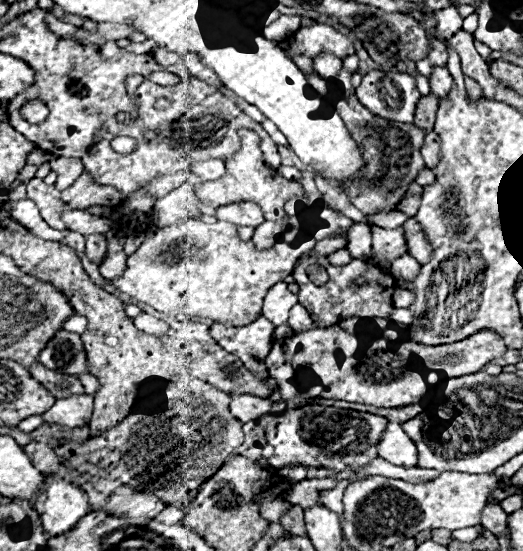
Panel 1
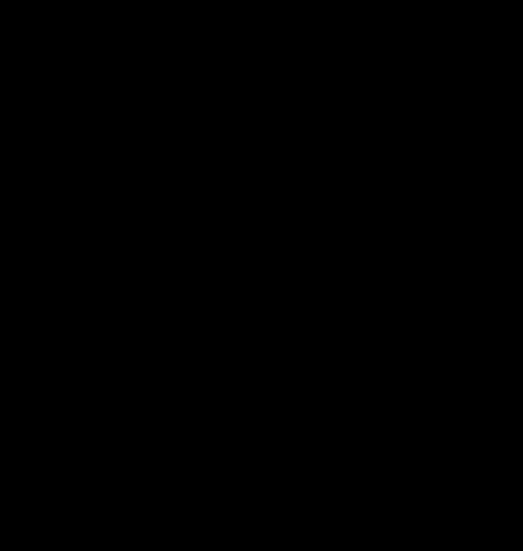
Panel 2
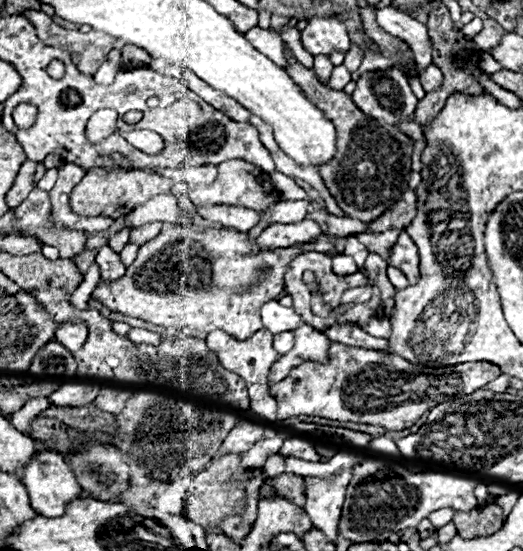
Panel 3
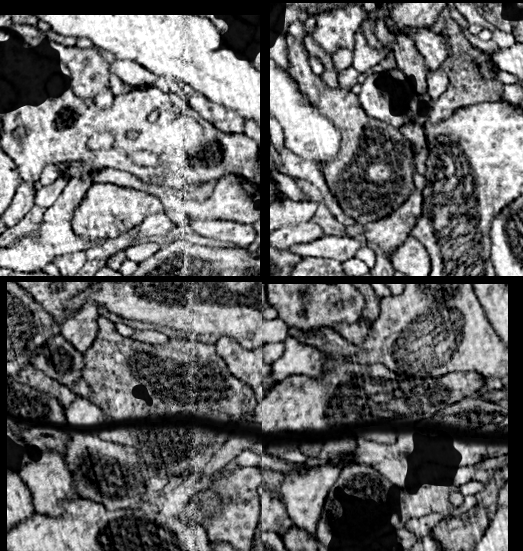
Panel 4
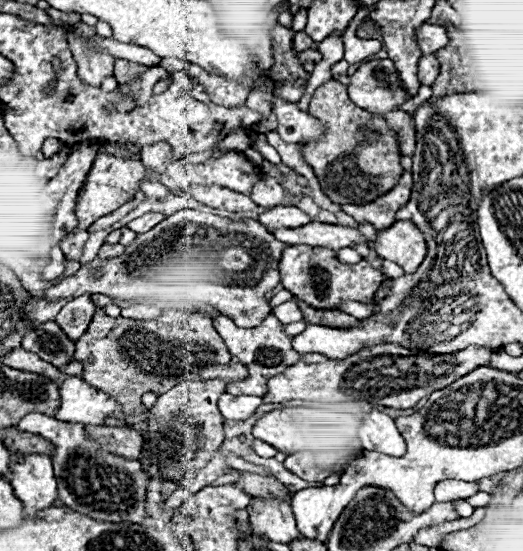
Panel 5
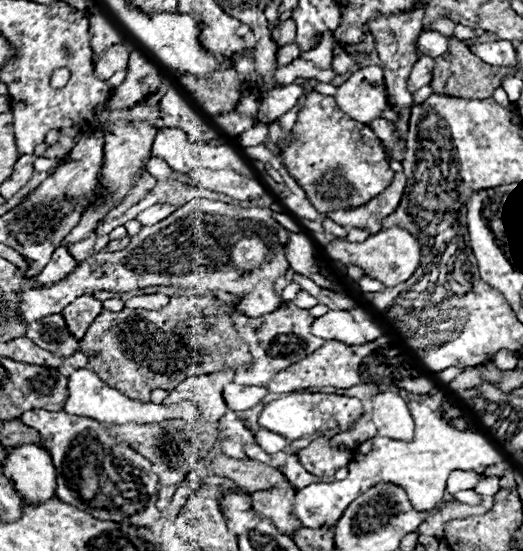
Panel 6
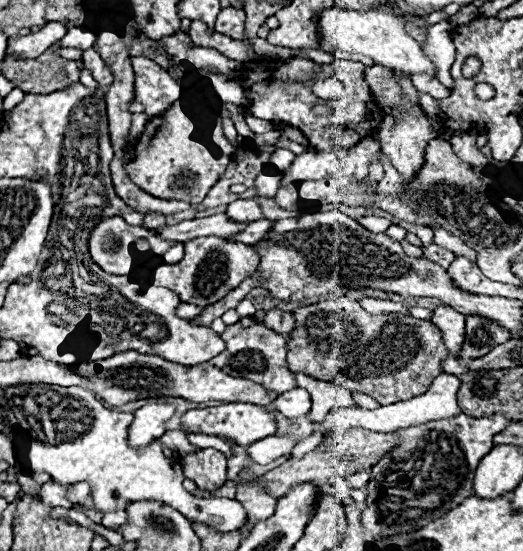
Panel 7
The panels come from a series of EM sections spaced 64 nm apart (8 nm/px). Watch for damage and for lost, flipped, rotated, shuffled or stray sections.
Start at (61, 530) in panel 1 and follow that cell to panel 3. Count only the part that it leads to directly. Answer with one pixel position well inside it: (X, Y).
(52, 486)

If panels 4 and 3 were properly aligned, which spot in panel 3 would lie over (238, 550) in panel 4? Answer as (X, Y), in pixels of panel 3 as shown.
(232, 549)

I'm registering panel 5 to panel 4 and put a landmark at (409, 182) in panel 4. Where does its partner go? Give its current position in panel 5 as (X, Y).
(401, 168)

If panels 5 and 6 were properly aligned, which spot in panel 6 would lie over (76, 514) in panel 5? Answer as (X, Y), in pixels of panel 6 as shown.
(79, 511)

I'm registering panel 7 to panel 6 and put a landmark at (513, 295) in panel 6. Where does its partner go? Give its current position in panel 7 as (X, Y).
(1, 288)

